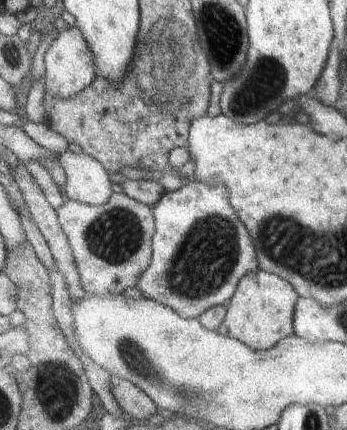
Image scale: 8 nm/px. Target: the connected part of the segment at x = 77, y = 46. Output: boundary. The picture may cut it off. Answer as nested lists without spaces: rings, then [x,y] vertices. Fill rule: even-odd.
[[[77,26],[62,27],[57,37],[50,44],[45,56],[45,80],[46,92],[52,95],[72,99],[88,89],[96,80],[96,58],[88,39],[84,37]]]

